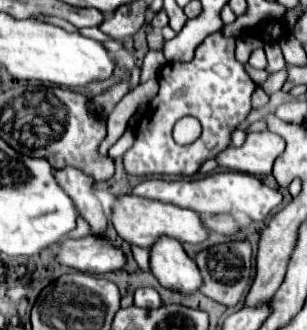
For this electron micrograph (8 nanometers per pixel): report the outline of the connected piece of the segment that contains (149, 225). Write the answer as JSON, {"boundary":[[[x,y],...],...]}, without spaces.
{"boundary":[[[133,194],[127,196],[119,196],[117,204],[113,208],[113,216],[111,222],[117,230],[117,234],[133,244],[133,246],[141,246],[141,248],[151,248],[159,238],[169,236],[175,238],[179,242],[187,242],[187,244],[201,244],[209,238],[211,230],[203,224],[203,220],[199,218],[197,212],[181,208],[181,206],[173,206],[173,204],[165,204],[165,202],[157,202],[157,200],[145,200]]]}

